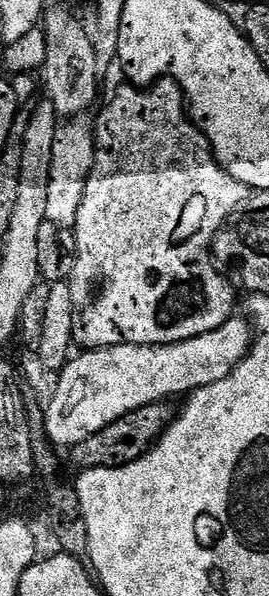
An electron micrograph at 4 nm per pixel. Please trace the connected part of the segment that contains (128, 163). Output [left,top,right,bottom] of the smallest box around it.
[70,78,250,350]

